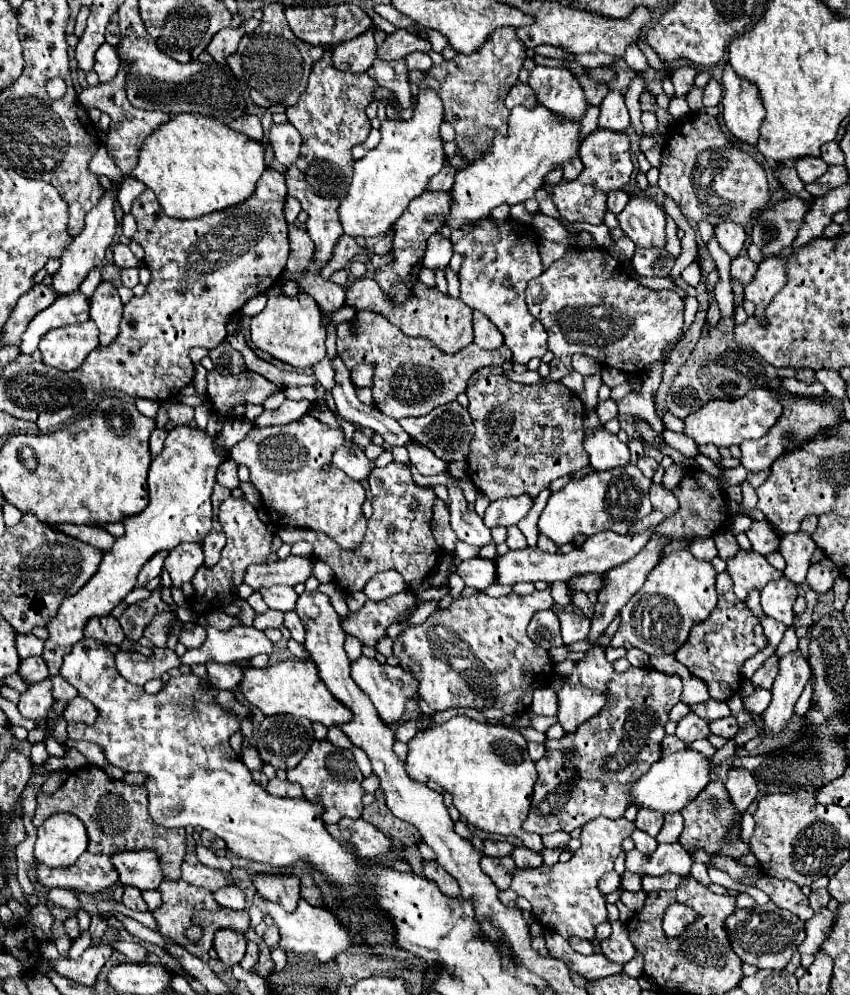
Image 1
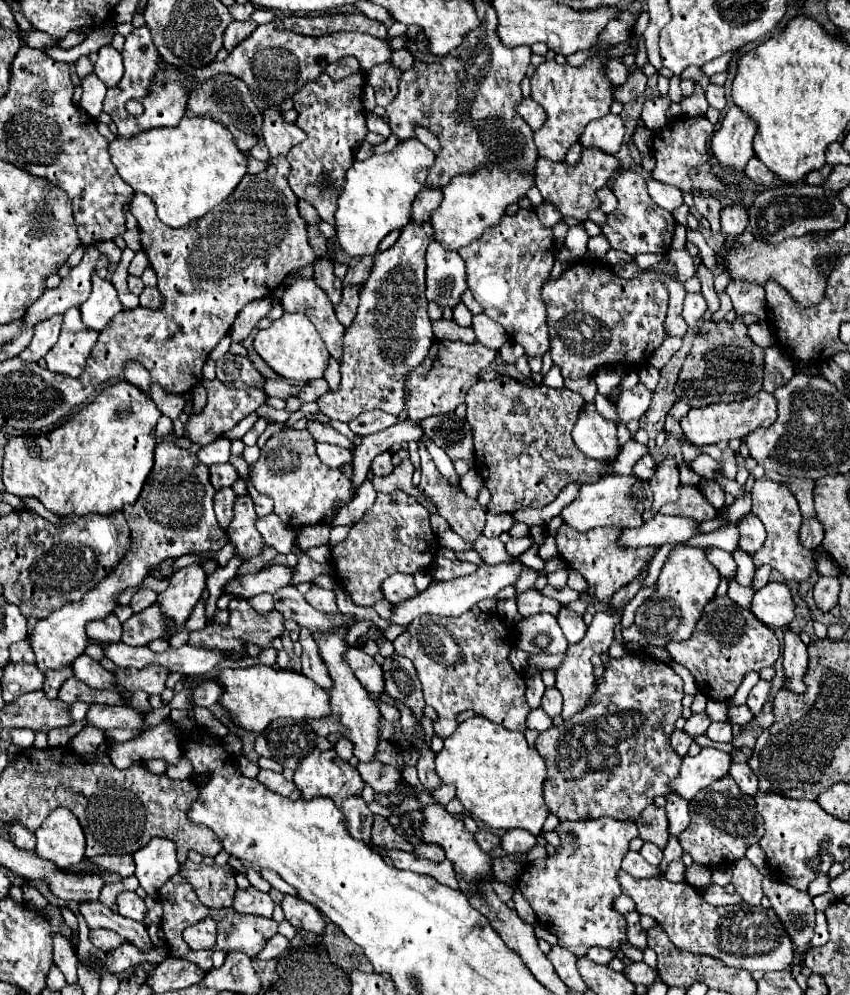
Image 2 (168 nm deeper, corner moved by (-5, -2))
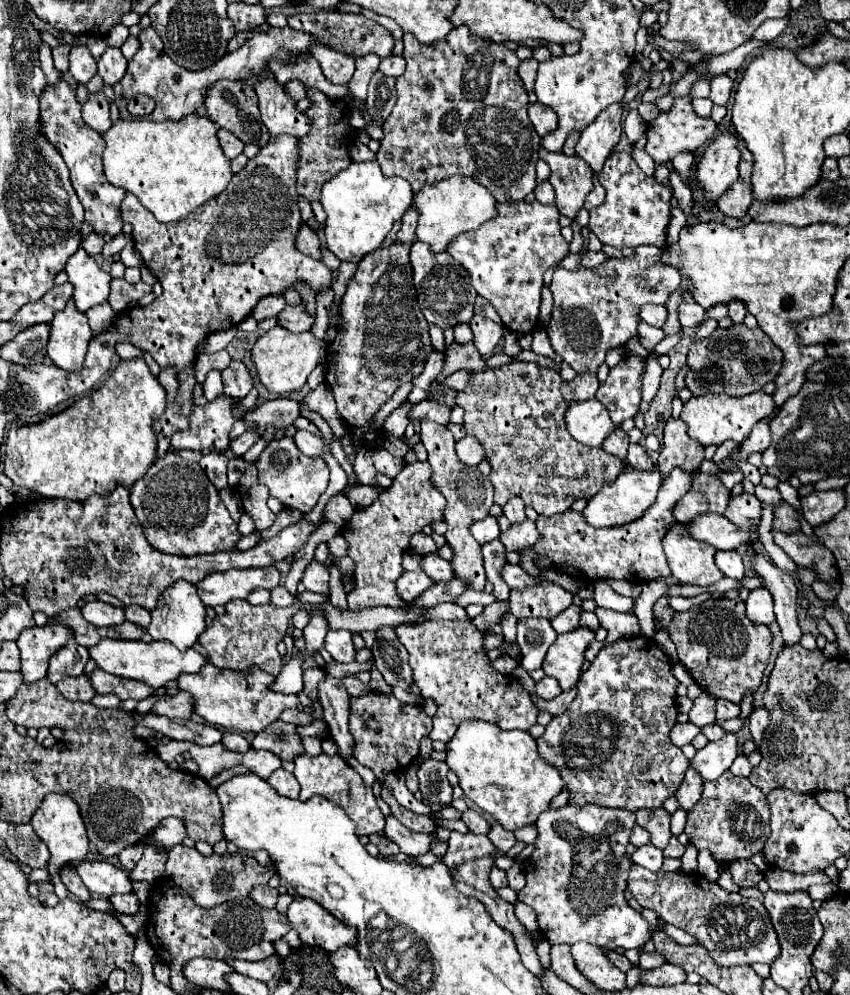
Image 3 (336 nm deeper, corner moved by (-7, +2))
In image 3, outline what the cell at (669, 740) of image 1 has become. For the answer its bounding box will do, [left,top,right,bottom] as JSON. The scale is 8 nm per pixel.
[671,723,695,747]

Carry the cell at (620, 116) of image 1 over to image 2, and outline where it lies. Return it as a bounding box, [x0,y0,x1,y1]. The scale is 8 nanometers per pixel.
[579,113,625,155]

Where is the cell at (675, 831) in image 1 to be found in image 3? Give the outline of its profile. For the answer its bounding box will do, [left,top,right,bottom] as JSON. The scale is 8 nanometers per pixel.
[675,767,703,813]

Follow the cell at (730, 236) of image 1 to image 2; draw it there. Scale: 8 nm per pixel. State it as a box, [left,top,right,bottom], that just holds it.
[721,203,749,237]

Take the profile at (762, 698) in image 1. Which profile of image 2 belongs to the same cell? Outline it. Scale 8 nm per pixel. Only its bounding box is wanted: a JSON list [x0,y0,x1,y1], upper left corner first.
[727,705,753,725]

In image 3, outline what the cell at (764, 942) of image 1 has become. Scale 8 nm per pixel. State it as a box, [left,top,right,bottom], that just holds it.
[627,865,779,967]

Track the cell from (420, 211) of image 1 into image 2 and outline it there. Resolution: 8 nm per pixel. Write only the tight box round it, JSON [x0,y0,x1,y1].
[317,221,435,423]

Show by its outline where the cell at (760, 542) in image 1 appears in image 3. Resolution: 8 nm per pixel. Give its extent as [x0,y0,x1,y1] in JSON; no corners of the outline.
[723,493,763,545]

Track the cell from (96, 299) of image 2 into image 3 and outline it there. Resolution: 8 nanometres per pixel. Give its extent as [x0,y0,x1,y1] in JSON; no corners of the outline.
[65,249,111,313]

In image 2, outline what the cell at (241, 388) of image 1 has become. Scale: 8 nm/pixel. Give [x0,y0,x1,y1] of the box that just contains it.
[185,379,265,445]

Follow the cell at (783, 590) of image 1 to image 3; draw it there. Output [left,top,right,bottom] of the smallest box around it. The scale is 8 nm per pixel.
[747,589,775,625]

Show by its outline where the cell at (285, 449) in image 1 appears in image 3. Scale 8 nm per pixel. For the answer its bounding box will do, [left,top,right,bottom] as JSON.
[257,437,329,513]

